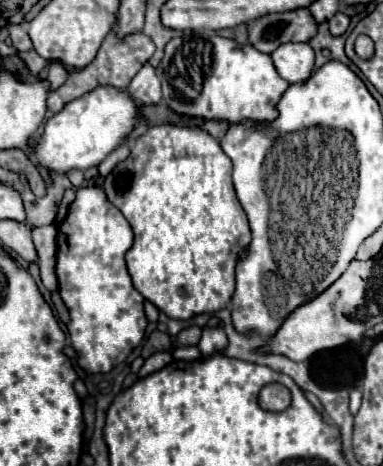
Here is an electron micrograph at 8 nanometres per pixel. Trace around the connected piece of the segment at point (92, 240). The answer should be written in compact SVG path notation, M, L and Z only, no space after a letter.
M79 187L75 201L69 205L67 217L59 225L57 235L57 265L55 275L59 281L59 295L69 309L69 339L71 347L77 351L77 365L85 373L109 373L115 365L123 363L127 355L143 341L147 329L147 317L143 311L145 299L133 287L125 253L133 245L133 231L127 219L117 207L113 207L101 187Z

